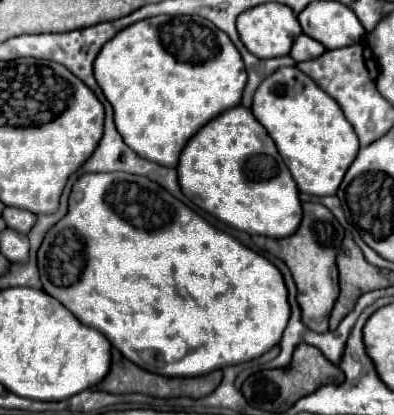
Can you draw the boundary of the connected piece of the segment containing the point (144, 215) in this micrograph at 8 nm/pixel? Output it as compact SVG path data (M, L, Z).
M125 171L81 175L73 183L67 215L47 231L43 243L37 251L37 265L39 265L41 283L43 283L45 293L59 299L59 303L63 303L83 325L89 325L89 327L95 327L97 331L101 331L107 337L107 341L123 353L123 357L127 357L135 365L143 367L145 371L151 371L157 375L195 377L195 375L211 373L215 369L251 361L251 359L267 353L269 349L273 349L283 335L281 331L287 327L289 303L287 303L287 289L285 289L279 269L273 263L269 263L265 257L257 255L255 251L251 251L249 247L239 243L229 233L213 227L199 213L195 213L185 203L181 203L179 199L169 195L159 183L155 183L143 175L131 175Z

